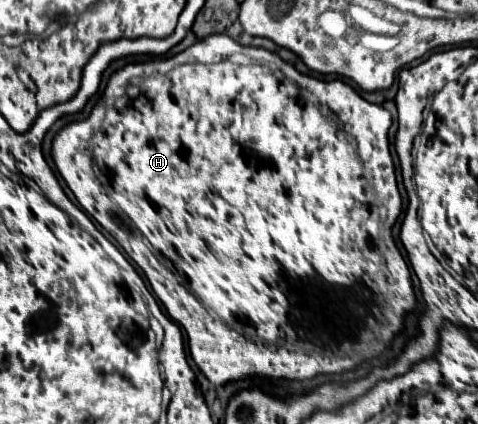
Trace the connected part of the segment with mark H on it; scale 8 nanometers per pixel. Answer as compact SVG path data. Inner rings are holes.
M216 35L216 37L208 37L208 41L198 41L198 43L194 43L194 45L192 45L192 47L188 47L188 49L186 49L186 51L182 51L182 53L178 53L178 55L174 55L174 57L172 57L172 59L168 59L168 58L161 58L161 59L156 59L156 61L152 61L152 60L147 60L147 61L144 61L144 62L135 62L135 63L130 63L130 64L127 64L127 65L126 65L126 66L125 66L125 67L123 67L123 68L122 68L122 69L120 69L120 70L118 70L118 71L117 71L117 72L118 72L118 73L114 73L114 74L113 74L113 75L112 75L112 76L111 76L111 78L110 78L110 81L109 81L109 83L108 83L108 84L128 84L128 85L130 85L130 84L129 84L129 82L130 82L130 81L131 81L131 79L133 79L133 81L134 81L134 82L137 82L137 81L138 81L138 80L142 80L142 79L144 79L144 76L145 76L145 78L146 78L146 79L144 79L144 81L142 81L142 85L140 85L140 95L138 95L138 97L136 97L136 99L130 99L130 97L122 97L122 99L118 99L118 101L116 101L116 105L114 105L114 99L116 99L116 95L112 95L112 91L110 91L110 89L108 89L108 95L106 95L106 97L104 97L104 99L102 99L102 103L100 103L100 105L96 105L96 111L94 111L94 113L92 113L92 117L90 117L90 119L86 119L86 121L76 121L76 123L70 123L70 125L68 125L68 127L64 127L64 129L62 129L62 131L60 131L60 133L58 133L58 135L56 135L56 137L54 137L54 141L52 141L52 157L54 157L54 163L56 163L56 169L58 169L58 171L60 171L60 175L62 175L62 177L64 177L64 181L66 181L66 185L68 185L68 187L70 187L70 189L72 189L72 193L74 193L74 197L76 197L76 201L78 201L78 203L80 203L80 207L82 207L82 209L84 209L84 211L86 211L86 213L88 213L88 215L90 215L90 217L92 217L92 219L94 219L94 221L98 221L98 225L102 225L102 229L104 229L104 231L108 231L108 233L110 233L110 235L112 235L112 237L114 237L114 239L116 239L116 241L118 241L118 245L120 245L120 247L122 247L122 249L124 249L124 251L126 251L126 253L128 253L128 257L130 257L130 259L132 259L132 261L136 261L136 263L138 263L138 267L140 267L140 269L142 269L142 271L144 271L144 275L146 275L146 279L148 279L148 283L150 283L150 287L152 287L152 291L154 291L154 293L156 293L156 297L158 297L158 299L160 299L160 301L162 301L162 303L164 303L164 307L166 307L166 311L168 311L168 315L170 315L170 317L172 317L172 319L174 319L174 321L176 321L176 323L178 323L178 325L182 325L182 327L184 327L184 331L186 331L186 335L188 335L188 347L190 347L190 355L192 355L192 359L194 359L194 361L196 361L196 365L198 365L198 367L200 367L200 371L202 371L202 373L204 373L204 375L206 375L206 377L208 377L208 379L210 379L210 383L214 383L214 385L224 385L224 383L228 383L228 381L233 381L233 380L240 380L240 379L249 379L249 378L252 378L252 377L254 377L254 376L263 376L263 377L267 377L267 378L269 378L269 379L272 379L272 380L280 380L280 379L282 379L282 377L284 377L284 379L288 379L288 380L298 380L298 381L302 381L302 380L303 380L303 381L304 381L304 380L310 380L310 379L312 379L312 378L315 378L315 377L317 377L317 376L318 376L318 375L332 375L332 374L342 374L342 373L343 373L343 372L344 372L344 370L348 370L348 371L349 371L349 370L352 370L352 369L356 369L356 368L357 368L357 367L358 367L358 366L359 366L359 364L362 364L362 363L364 363L364 362L365 362L365 361L367 361L367 360L372 360L372 359L374 359L374 358L378 358L378 357L379 357L379 356L380 356L380 355L381 355L381 354L382 354L382 353L383 353L383 352L385 352L385 351L386 351L386 348L387 348L387 347L388 347L388 345L389 345L389 344L390 344L390 343L391 343L391 341L392 341L392 339L393 339L393 337L394 337L394 336L392 336L392 335L396 335L396 334L397 334L397 333L398 333L398 332L399 332L399 331L400 331L400 330L401 330L401 329L402 329L402 327L403 327L403 317L404 317L404 314L405 314L405 313L406 313L406 311L410 311L410 309L414 309L414 305L416 305L416 299L414 299L414 291L412 291L412 283L410 283L410 271L408 271L408 265L406 265L406 261L404 261L404 257L402 257L402 255L400 255L400 251L398 251L398 247L396 247L396 245L394 245L394 239L392 239L392 233L390 233L390 229L392 229L392 225L394 225L394 221L396 221L396 217L398 217L398 213L400 213L400 205L402 205L402 201L400 201L400 193L398 193L398 185L396 185L396 175L394 175L394 163L392 163L392 157L390 157L390 149L388 149L388 129L390 129L390 125L392 125L392 117L390 117L390 113L388 113L388 111L386 111L386 109L384 109L384 107L380 107L380 105L372 105L372 103L368 103L368 101L364 101L364 99L362 99L362 97L360 97L360 95L358 95L358 93L356 93L356 91L354 91L354 89L352 89L352 87L350 87L350 85L346 85L346 83L342 83L342 81L340 81L340 80L335 80L335 81L330 81L330 82L324 82L324 81L320 81L320 80L318 80L318 79L312 79L312 77L310 77L310 76L307 76L307 75L304 75L304 74L302 74L302 73L300 73L300 72L299 72L299 71L298 71L298 70L297 70L297 69L294 69L294 65L292 65L292 64L291 64L291 63L288 63L288 62L286 62L286 61L284 61L284 60L282 60L282 59L281 59L281 58L280 58L280 57L279 57L279 56L278 56L278 55L277 55L277 54L276 54L276 53L273 53L273 52L270 52L270 51L268 51L268 50L266 50L266 49L263 49L263 48L256 48L256 47L246 47L246 46L242 46L242 45L238 45L238 43L237 43L237 42L236 42L236 41L232 41L232 39L230 39L230 37L220 37L220 35ZM314 103L316 103L316 105L318 105L318 107L320 107L320 105L326 105L326 107L328 107L328 109L330 109L330 113L334 113L334 115L332 115L332 117L338 117L338 121L340 121L340 123L342 123L342 125L338 125L338 123L332 123L332 121L330 121L330 117L322 117L322 111L320 111L320 109L318 109L318 107L316 107L316 105L314 105ZM375 189L376 189L376 193L378 193L378 197L380 197L380 201L382 201L382 203L384 203L384 205L386 205L386 209L388 209L388 213L386 213L386 215L388 215L388 221L386 221L386 219L384 219L384 223L382 223L382 226L381 226L381 225L380 225L380 227L378 227L378 237L374 237L374 239L372 239L372 241L370 241L370 235L368 235L368 231L369 231L369 229L370 229L370 227L374 227L374 217L360 217L360 221L358 221L358 223L356 223L356 221L350 221L350 219L344 219L344 203L350 203L350 199L348 199L348 201L344 201L344 195L350 195L350 197L352 197L352 203L354 203L354 201L358 201L358 203L368 203L368 198L375 198ZM354 241L356 241L356 243L358 243L358 263L350 263L350 261L348 261L348 257L350 257L350 255L356 255L356 253L352 253L352 249L344 249L344 253L342 253L342 247L350 247L350 243L354 243ZM282 335L284 335L284 345L280 345L280 341L278 341L278 337L282 337ZM298 341L304 341L304 349L296 349L296 345L298 345Z

